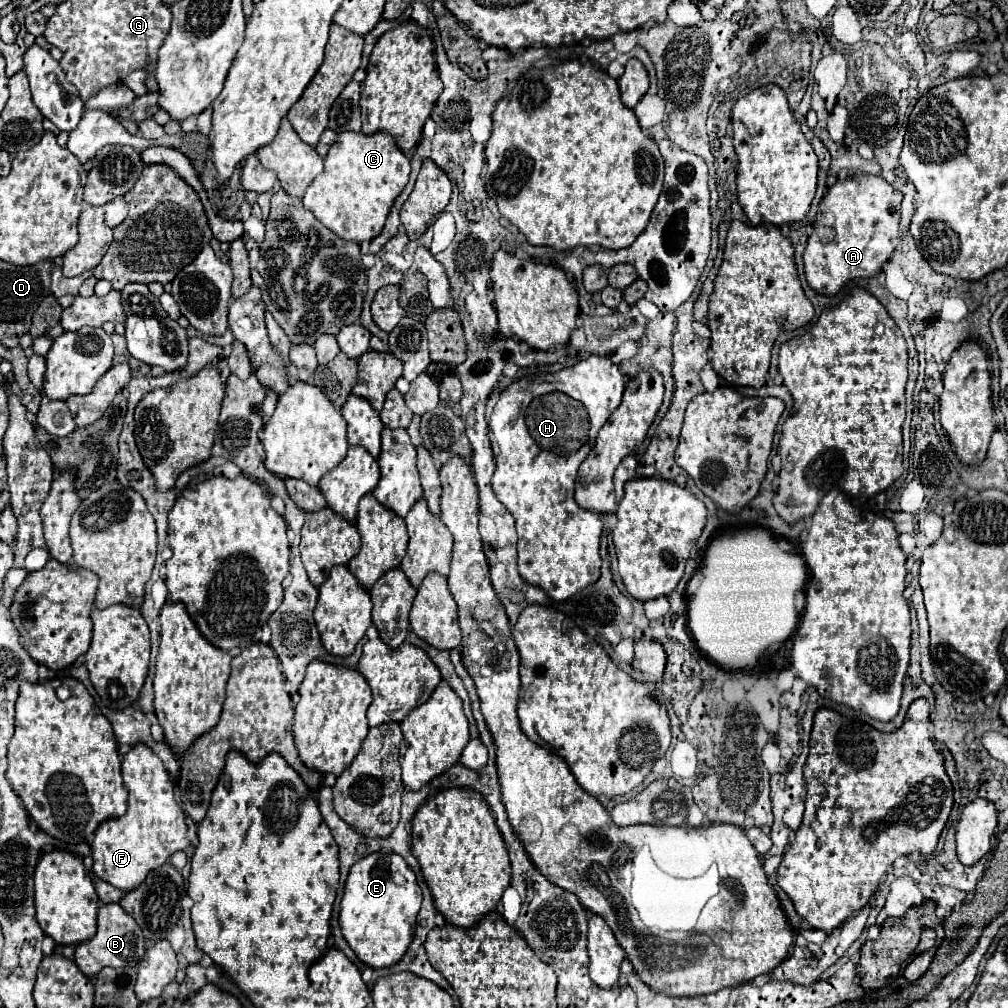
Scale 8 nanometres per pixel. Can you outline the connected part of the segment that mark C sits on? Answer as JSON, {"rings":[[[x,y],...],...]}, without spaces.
{"rings":[[[343,131],[339,133],[337,141],[331,145],[327,157],[325,157],[325,169],[319,173],[313,183],[307,187],[303,195],[303,205],[313,211],[313,215],[331,231],[335,231],[345,241],[367,241],[381,233],[387,213],[397,199],[397,195],[403,191],[409,179],[409,157],[397,147],[393,135],[387,133],[355,133],[355,131]]]}

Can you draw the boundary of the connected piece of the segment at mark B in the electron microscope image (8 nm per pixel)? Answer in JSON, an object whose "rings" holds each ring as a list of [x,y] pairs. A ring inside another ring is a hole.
{"rings":[[[107,903],[99,907],[97,933],[89,941],[75,947],[75,963],[87,977],[95,977],[103,967],[135,967],[143,957],[143,951],[145,937],[135,919],[131,919],[131,915],[125,913],[119,903]]]}

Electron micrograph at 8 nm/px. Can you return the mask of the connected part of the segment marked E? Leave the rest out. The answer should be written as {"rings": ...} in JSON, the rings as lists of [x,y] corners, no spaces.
{"rings":[[[385,851],[371,853],[351,867],[345,883],[339,913],[343,937],[365,965],[389,967],[403,957],[415,935],[415,919],[421,901],[417,877],[401,855]]]}

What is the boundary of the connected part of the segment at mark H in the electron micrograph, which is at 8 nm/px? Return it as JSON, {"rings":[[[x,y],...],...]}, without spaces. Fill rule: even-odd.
{"rings":[[[591,355],[585,361],[579,361],[573,367],[565,367],[559,373],[525,377],[511,383],[501,393],[501,399],[489,415],[489,429],[495,443],[499,445],[497,471],[493,475],[491,487],[517,523],[519,575],[527,583],[547,591],[547,597],[553,601],[565,601],[599,581],[599,543],[603,531],[601,515],[577,507],[573,491],[577,471],[587,453],[595,447],[599,433],[591,431],[591,425],[599,425],[599,409],[617,409],[621,405],[623,391],[625,377],[619,367],[609,357],[603,359],[599,355]]]}

